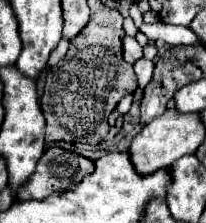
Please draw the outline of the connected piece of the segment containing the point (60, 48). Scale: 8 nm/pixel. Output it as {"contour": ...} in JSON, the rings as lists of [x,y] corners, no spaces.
{"contour":[[[61,39],[61,43],[53,49],[53,53],[51,53],[51,57],[49,57],[49,65],[55,65],[55,63],[59,63],[61,59],[63,59],[63,55],[67,53],[67,49],[69,49],[69,39]]]}

